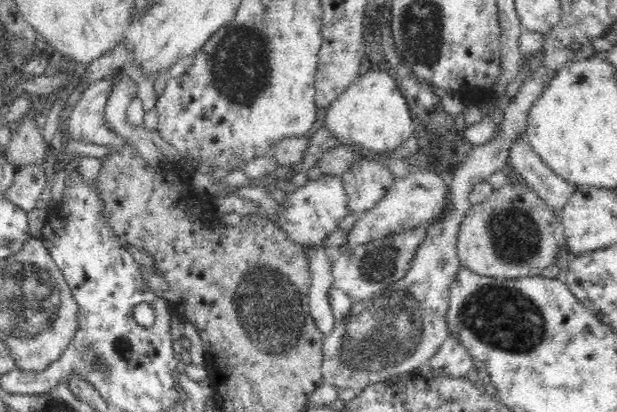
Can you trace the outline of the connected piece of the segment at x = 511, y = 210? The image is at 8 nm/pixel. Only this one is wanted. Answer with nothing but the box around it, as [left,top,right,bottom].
[457,182,568,279]

